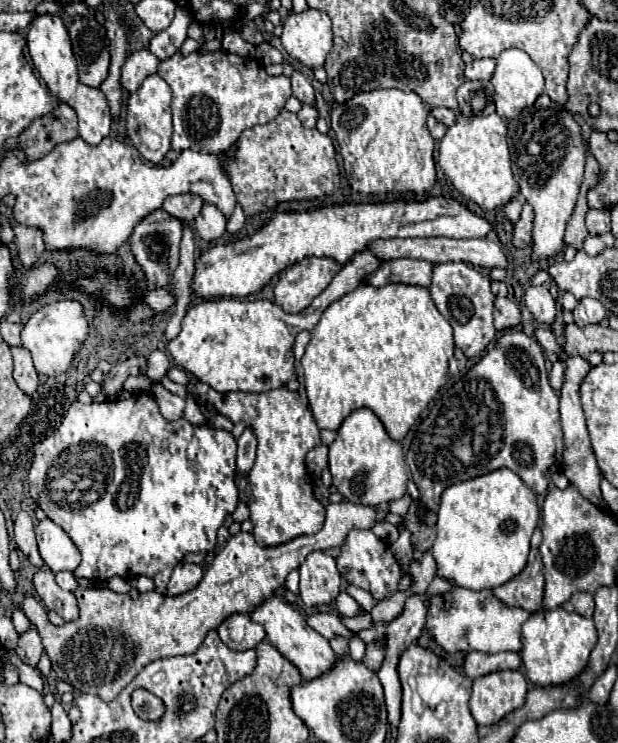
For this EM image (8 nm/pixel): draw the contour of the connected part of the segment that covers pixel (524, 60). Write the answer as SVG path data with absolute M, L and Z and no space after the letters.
M507 49L497 57L497 69L491 77L493 83L493 101L497 105L497 115L503 119L515 119L525 107L531 107L535 99L543 93L543 75L533 59L521 49Z

